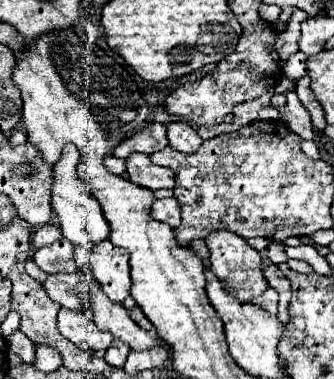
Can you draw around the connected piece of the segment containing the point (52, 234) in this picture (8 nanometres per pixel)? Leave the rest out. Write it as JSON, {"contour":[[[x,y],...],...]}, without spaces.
{"contour":[[[47,224],[47,226],[35,230],[35,234],[33,234],[33,246],[35,246],[35,248],[49,246],[49,244],[61,240],[61,238],[63,238],[61,230],[59,230],[57,226],[53,226],[53,224]]]}

